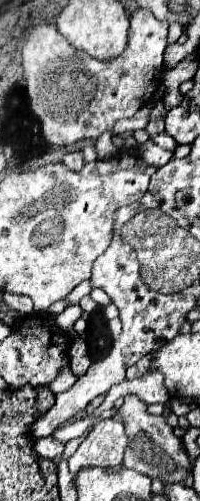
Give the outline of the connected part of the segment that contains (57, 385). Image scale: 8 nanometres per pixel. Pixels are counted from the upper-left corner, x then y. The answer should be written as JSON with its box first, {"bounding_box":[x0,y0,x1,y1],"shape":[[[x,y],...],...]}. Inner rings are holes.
{"bounding_box":[50,368,76,394],"shape":[[[66,368],[66,370],[62,370],[62,372],[58,374],[58,378],[50,384],[50,390],[52,390],[54,394],[66,392],[74,382],[76,382],[76,376],[70,372],[70,368]]]}

